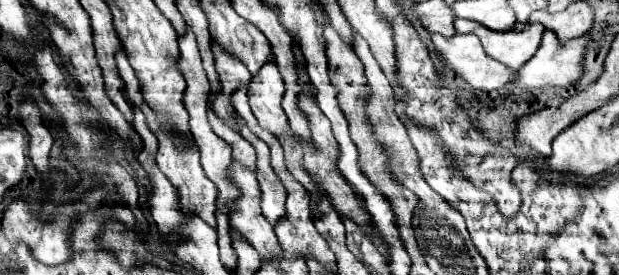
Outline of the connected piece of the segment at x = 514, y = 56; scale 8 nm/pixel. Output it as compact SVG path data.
M455 19L455 29L457 33L475 33L489 57L501 61L513 71L521 69L533 57L533 53L541 45L541 37L545 31L545 27L539 23L517 23L511 31L497 33L469 19Z

